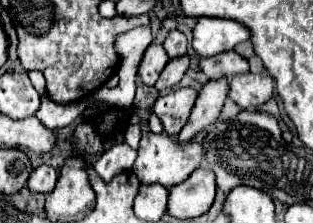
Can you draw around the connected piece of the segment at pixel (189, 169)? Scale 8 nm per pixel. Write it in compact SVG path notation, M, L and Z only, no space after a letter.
M142 124L142 140L138 148L138 158L132 166L132 172L138 176L142 184L162 184L162 186L176 186L184 182L198 166L204 164L204 146L198 142L186 142L186 146L178 144L176 140L168 138L166 134L152 134L148 124Z

